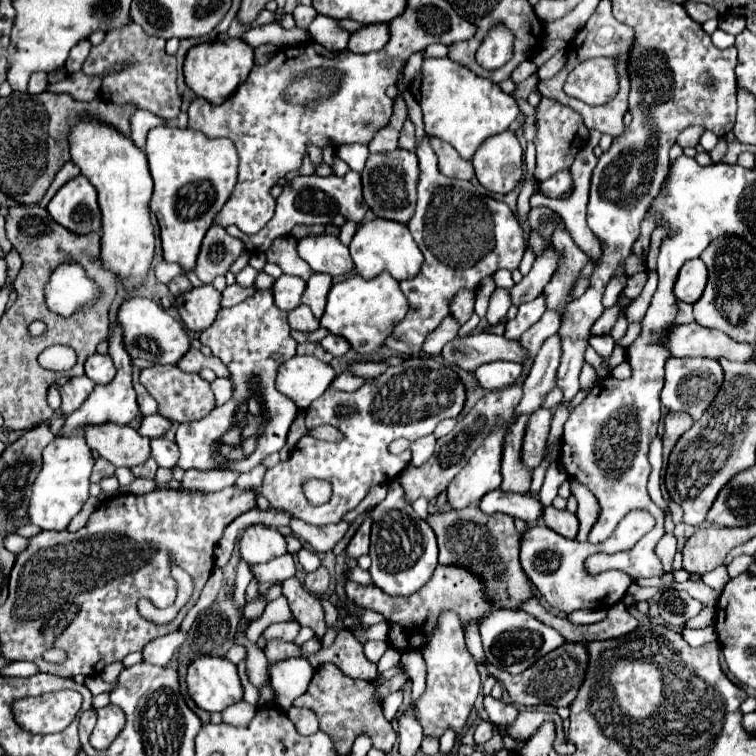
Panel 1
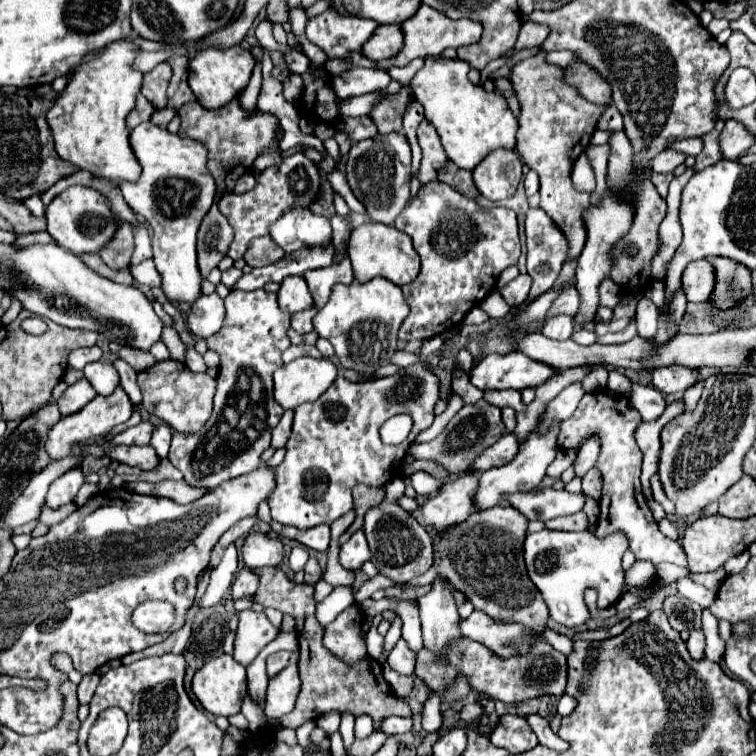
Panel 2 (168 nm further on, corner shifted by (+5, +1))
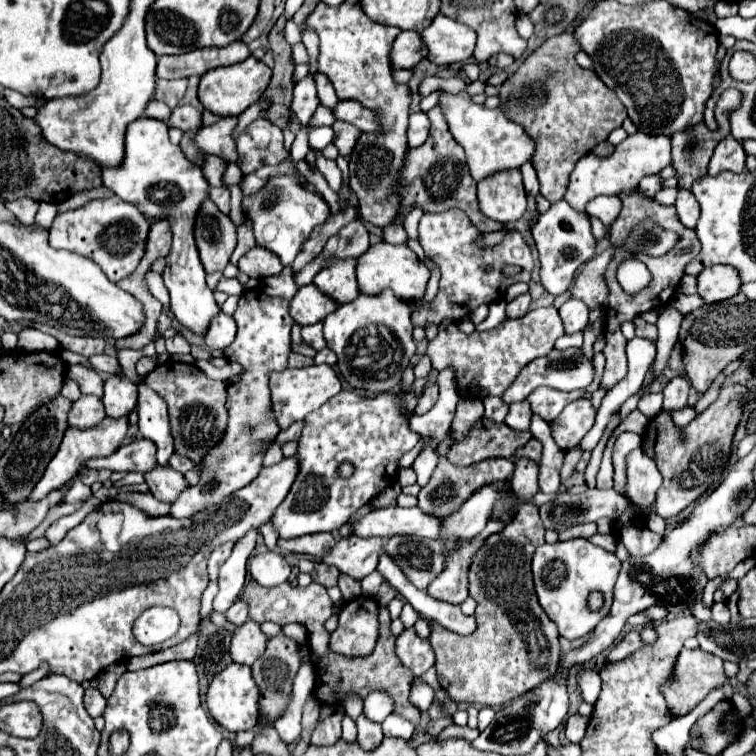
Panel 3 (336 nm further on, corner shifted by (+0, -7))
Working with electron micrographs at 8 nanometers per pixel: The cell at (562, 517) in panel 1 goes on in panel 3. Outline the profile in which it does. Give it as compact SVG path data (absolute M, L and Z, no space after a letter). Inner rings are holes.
M581 523L581 525L573 525L567 531L561 531L559 539L567 541L567 539L575 539L575 537L591 537L595 531L597 531L595 523Z

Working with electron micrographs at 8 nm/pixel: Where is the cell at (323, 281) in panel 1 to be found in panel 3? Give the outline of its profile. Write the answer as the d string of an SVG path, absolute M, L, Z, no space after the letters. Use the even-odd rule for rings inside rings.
M355 259L349 261L333 261L333 265L327 265L317 273L313 283L319 287L321 293L331 297L337 305L349 303L359 295L357 279L355 279Z

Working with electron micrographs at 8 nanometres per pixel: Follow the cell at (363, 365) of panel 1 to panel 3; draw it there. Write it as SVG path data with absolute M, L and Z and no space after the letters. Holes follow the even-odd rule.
M537 307L531 309L525 317L509 319L497 325L491 331L473 331L465 335L457 329L457 325L445 325L439 329L435 341L429 341L425 355L431 359L433 369L441 371L445 367L453 367L459 393L463 397L479 397L485 389L489 395L503 395L507 385L517 377L517 373L533 359L545 357L555 347L555 341L563 335L559 313L555 307Z

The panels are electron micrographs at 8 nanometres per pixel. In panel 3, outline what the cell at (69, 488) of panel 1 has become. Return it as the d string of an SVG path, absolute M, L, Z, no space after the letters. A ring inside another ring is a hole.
M77 481L77 483L67 491L67 495L63 497L63 503L79 503L79 501L87 501L89 497L91 497L91 489L89 489L85 483Z

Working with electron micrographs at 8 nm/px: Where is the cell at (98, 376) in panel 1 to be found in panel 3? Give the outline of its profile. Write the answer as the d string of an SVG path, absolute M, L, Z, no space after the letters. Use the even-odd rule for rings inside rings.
M111 375L105 379L103 405L109 417L127 415L137 405L137 387L125 375Z

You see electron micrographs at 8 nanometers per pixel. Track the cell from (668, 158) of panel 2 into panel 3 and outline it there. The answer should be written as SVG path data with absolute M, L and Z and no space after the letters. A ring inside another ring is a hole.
M649 175L649 177L641 179L641 183L639 183L639 191L647 197L653 197L661 189L663 189L663 179L659 175Z

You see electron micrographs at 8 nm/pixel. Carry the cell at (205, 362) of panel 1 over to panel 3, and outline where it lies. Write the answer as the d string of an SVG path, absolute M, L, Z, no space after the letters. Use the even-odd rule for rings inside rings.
M175 335L175 337L169 337L169 339L167 339L167 351L169 351L171 355L189 353L189 351L191 351L191 345L185 341L183 335Z

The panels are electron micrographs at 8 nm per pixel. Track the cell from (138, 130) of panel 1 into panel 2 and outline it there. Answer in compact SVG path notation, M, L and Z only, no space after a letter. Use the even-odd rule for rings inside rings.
M164 107L164 109L160 109L160 111L156 111L152 117L150 117L150 121L152 123L156 123L158 127L164 127L166 129L166 125L174 119L174 115L176 115L178 111L174 109L174 107Z

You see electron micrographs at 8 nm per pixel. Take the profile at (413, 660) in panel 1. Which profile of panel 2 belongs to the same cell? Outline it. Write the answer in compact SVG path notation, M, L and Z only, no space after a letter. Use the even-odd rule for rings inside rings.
M386 717L380 723L380 731L384 731L386 735L402 735L412 731L412 719L404 719L404 717Z

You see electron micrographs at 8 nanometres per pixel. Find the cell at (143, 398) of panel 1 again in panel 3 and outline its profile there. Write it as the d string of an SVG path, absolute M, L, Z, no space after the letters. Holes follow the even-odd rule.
M97 355L97 357L89 357L89 363L95 371L105 371L105 373L113 373L119 375L121 373L121 365L117 361L117 357L109 357L109 355Z

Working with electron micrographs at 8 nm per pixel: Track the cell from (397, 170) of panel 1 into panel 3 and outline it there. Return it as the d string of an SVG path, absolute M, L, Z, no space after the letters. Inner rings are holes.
M319 3L315 11L305 21L307 27L313 27L319 35L319 73L325 73L335 87L339 99L357 99L365 107L377 109L381 119L381 129L377 133L363 133L359 145L353 149L349 159L351 173L351 191L359 201L361 215L377 225L385 227L397 217L401 209L399 185L401 171L405 167L405 157L409 151L407 145L407 119L411 91L407 85L393 83L389 71L389 45L401 33L397 27L385 27L375 21L369 21L361 13L361 7L341 3L337 7L327 7Z

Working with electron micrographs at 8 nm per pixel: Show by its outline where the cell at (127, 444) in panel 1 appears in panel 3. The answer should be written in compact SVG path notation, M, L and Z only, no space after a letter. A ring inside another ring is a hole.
M157 465L155 469L147 471L145 473L145 483L149 485L151 493L157 499L169 501L169 503L173 503L177 499L177 493L181 493L181 489L187 487L183 475L173 471L171 465Z

